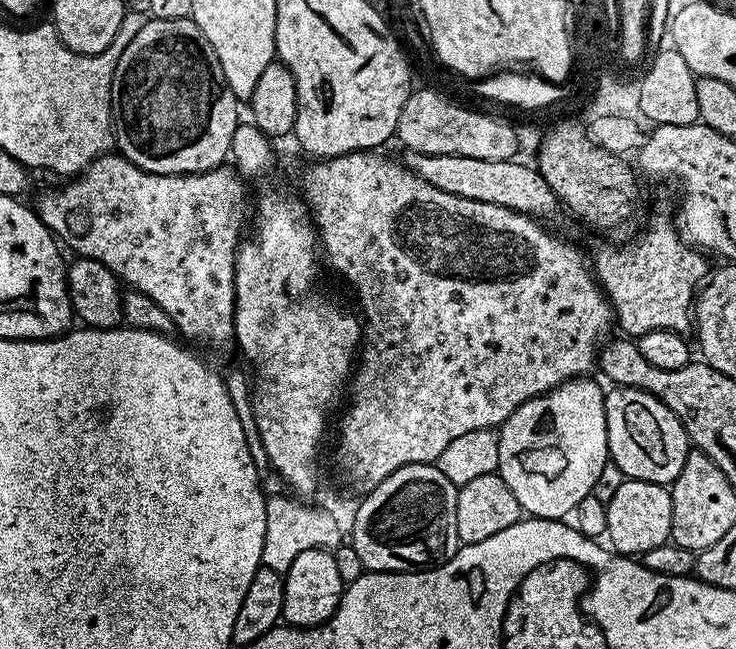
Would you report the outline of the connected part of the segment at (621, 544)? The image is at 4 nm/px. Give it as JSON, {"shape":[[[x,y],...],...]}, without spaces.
{"shape":[[[625,478],[607,506],[606,540],[619,555],[640,558],[644,552],[669,543],[672,534],[672,493],[665,485]]]}

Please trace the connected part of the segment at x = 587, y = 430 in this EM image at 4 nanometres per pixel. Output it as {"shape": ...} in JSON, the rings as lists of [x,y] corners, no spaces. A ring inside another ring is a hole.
{"shape":[[[573,377],[553,388],[551,392],[523,403],[500,426],[497,473],[513,491],[521,509],[529,517],[542,520],[565,519],[575,511],[582,498],[591,495],[597,478],[610,460],[605,395],[605,389],[602,390],[592,378]]]}

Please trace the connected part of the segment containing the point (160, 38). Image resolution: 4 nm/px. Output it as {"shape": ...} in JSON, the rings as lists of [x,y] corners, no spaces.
{"shape":[[[190,18],[182,20],[149,19],[142,26],[142,30],[138,30],[138,34],[134,34],[134,42],[130,42],[130,46],[126,46],[126,50],[122,50],[122,58],[118,58],[118,66],[114,70],[114,78],[112,79],[114,144],[119,155],[134,162],[134,166],[138,166],[142,170],[154,174],[166,174],[167,176],[184,176],[188,172],[205,172],[211,168],[221,167],[229,159],[234,130],[242,122],[240,108],[242,108],[241,101],[237,100],[236,95],[229,90],[228,84],[224,81],[222,66],[218,62],[218,54],[214,54],[210,42],[206,42],[202,30],[198,30],[198,26]]]}

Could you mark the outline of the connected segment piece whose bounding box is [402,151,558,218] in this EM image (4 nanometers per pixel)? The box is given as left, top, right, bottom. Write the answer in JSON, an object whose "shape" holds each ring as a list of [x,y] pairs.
{"shape":[[[405,151],[403,155],[404,167],[418,174],[426,182],[430,182],[430,186],[438,186],[438,190],[446,190],[446,194],[458,194],[462,198],[506,206],[533,218],[544,218],[540,216],[548,216],[555,208],[558,208],[558,199],[537,169],[532,166],[527,168],[524,164],[516,164],[515,159],[490,162],[482,158],[466,158],[454,154],[431,156],[410,151]]]}

